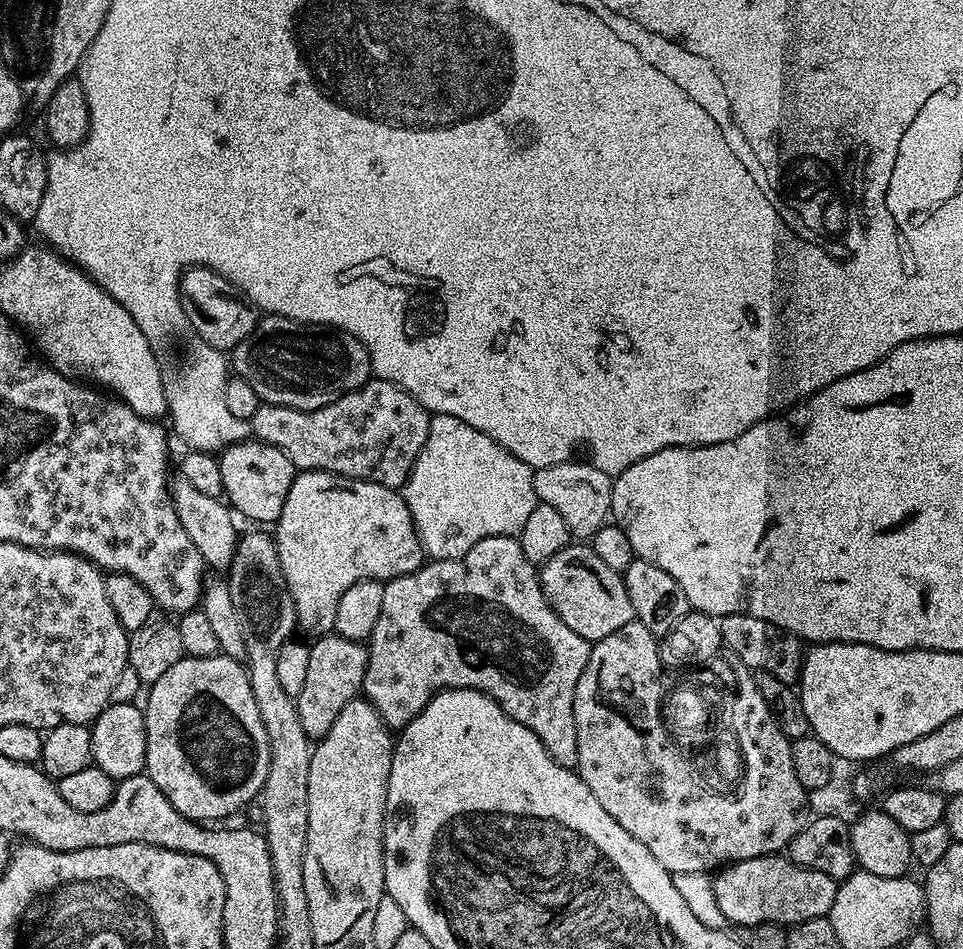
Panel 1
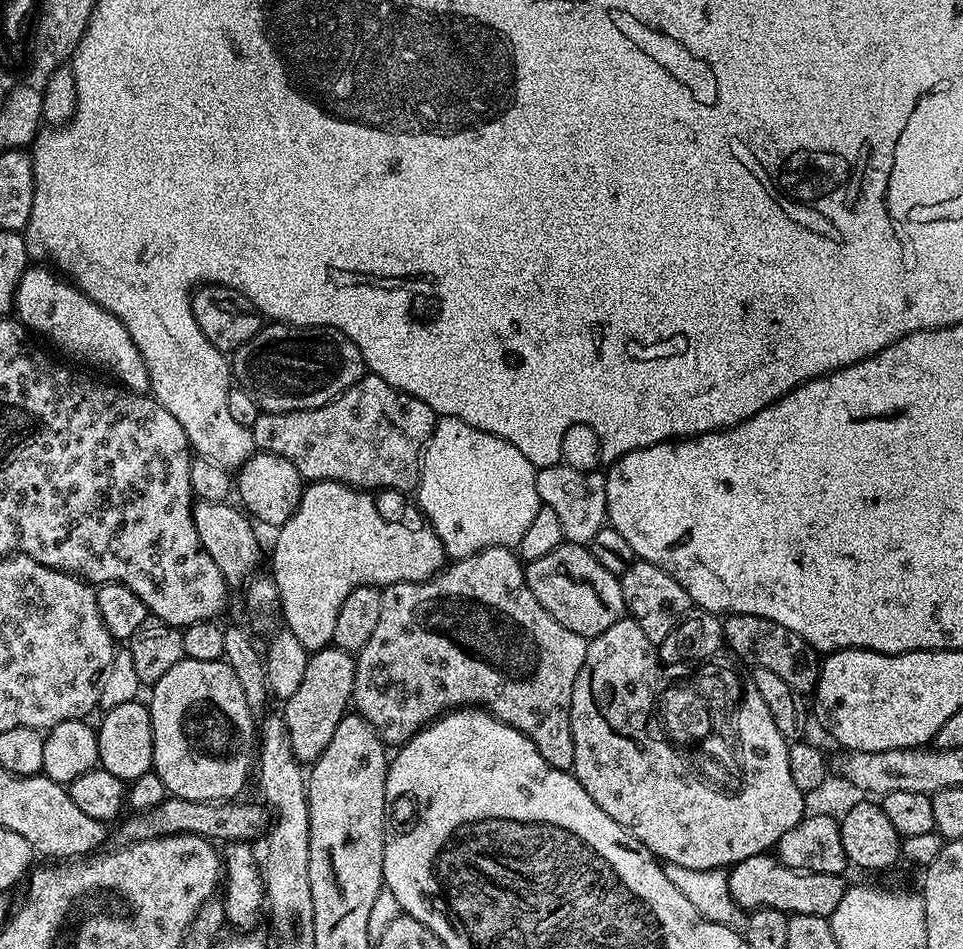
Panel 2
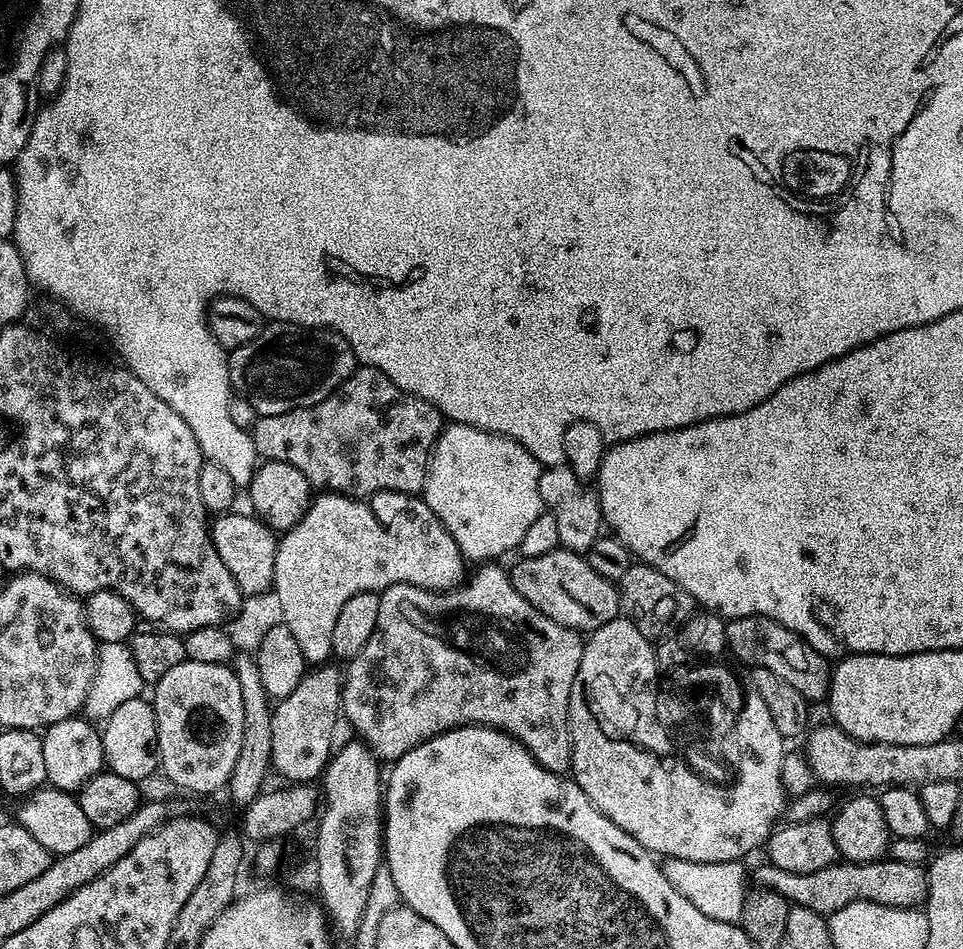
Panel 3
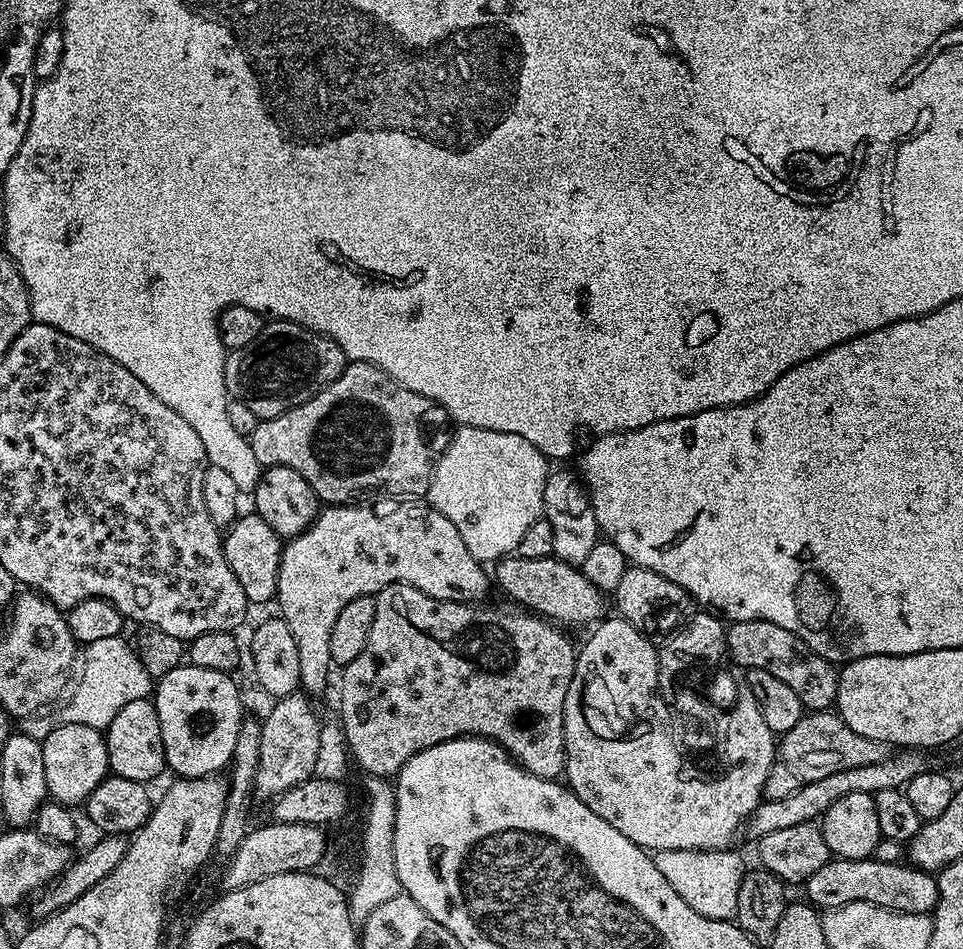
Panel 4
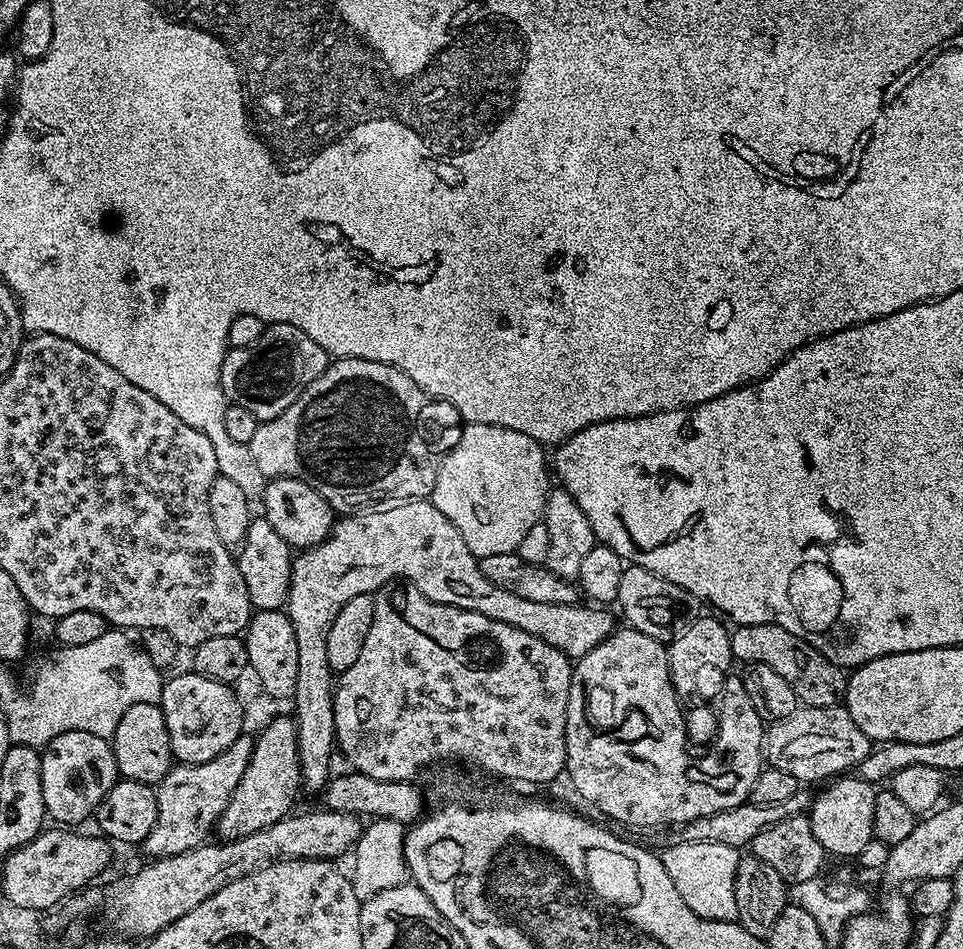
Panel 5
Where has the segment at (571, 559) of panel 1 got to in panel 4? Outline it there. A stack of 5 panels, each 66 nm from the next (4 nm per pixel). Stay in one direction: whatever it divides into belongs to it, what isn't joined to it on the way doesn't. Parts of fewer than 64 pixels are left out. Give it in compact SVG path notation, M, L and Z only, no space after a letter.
M513 554L495 561L494 568L496 568L496 576L494 572L495 587L497 584L516 603L513 605L519 606L529 613L541 618L549 618L562 626L568 626L564 624L588 624L587 626L592 626L605 615L605 593L600 592L598 586L594 586L594 582L590 582L590 578L586 578L584 571L575 564L568 564L565 560L557 560L553 555L546 558L522 558Z

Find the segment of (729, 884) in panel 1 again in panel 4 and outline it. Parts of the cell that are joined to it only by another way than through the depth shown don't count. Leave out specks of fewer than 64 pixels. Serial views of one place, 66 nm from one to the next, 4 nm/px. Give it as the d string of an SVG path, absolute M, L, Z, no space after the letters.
M829 858L826 866L818 870L806 881L807 899L817 909L841 908L850 902L870 902L892 912L905 912L927 916L935 913L936 903L940 901L940 891L936 885L937 877L923 868L901 862L878 862L874 859L841 860Z

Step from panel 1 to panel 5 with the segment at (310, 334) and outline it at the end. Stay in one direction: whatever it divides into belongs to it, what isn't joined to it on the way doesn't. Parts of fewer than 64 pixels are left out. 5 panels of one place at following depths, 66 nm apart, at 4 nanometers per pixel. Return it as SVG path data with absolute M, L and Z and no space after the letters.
M269 324L262 338L254 346L229 348L222 362L220 385L228 404L237 404L250 410L254 418L261 422L273 420L286 410L328 368L330 357L310 334L302 334L298 326L289 324Z

